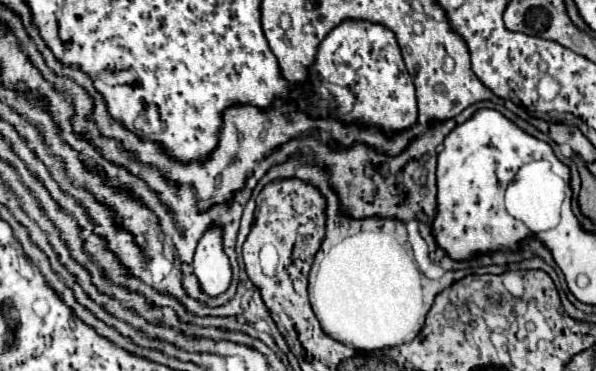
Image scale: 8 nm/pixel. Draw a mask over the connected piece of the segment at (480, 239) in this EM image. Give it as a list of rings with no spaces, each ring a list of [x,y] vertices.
[[[481,108],[477,110],[467,122],[459,124],[447,138],[445,138],[445,148],[439,154],[437,160],[437,218],[433,222],[433,234],[437,244],[455,260],[469,260],[475,254],[483,254],[489,250],[515,250],[519,246],[519,242],[523,238],[530,235],[530,231],[517,218],[513,218],[507,208],[505,208],[505,188],[509,184],[509,180],[513,178],[513,174],[527,162],[531,160],[549,160],[553,164],[553,168],[562,168],[562,178],[569,182],[570,170],[553,152],[553,148],[527,134],[525,130],[521,130],[515,122],[511,122],[509,118],[505,118],[501,112],[493,110],[493,108]]]

